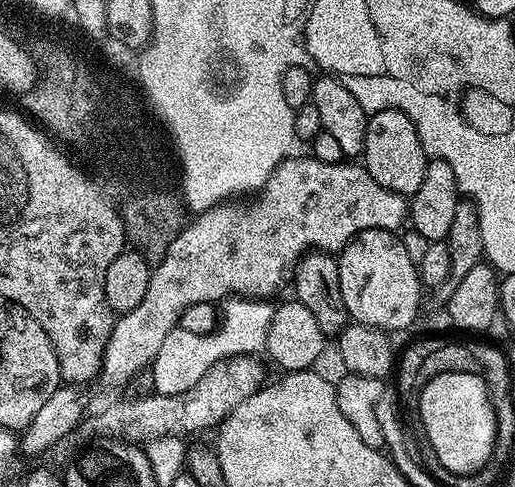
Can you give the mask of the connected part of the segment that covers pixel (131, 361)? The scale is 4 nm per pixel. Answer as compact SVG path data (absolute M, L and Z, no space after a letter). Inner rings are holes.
M291 154L284 158L252 200L255 201L247 205L243 205L243 202L221 203L208 212L196 215L195 221L192 219L176 234L168 252L151 269L149 290L145 290L145 298L141 298L141 303L134 310L122 313L116 319L105 346L98 383L103 383L107 388L123 388L142 368L150 369L151 363L157 358L157 350L161 350L161 342L169 338L179 323L179 313L189 306L197 302L219 302L230 296L271 298L274 292L281 291L286 284L288 287L299 259L308 252L314 250L338 254L358 232L370 228L399 230L404 227L402 224L409 216L409 204L404 196L393 190L385 190L381 182L373 182L362 163L330 164L310 154Z

